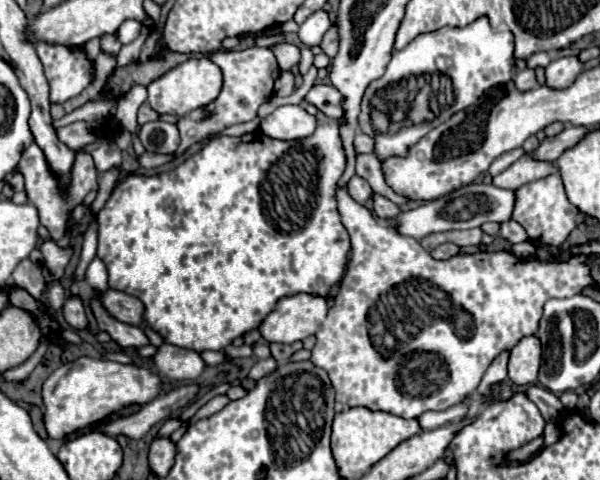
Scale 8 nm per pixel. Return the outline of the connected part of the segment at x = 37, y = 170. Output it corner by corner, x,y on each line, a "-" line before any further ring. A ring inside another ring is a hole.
32,143
24,153
22,159
18,163
20,171
24,173
26,179
26,193
28,193
28,201
38,209
40,213
40,223
50,231
50,237
54,241
60,241
66,235
66,225
70,219
70,213
82,203
82,199
90,193
90,191
98,191
98,169
90,157
90,153
78,153
74,159
74,165
70,169
70,183
64,187
60,183
60,179
52,173
44,153
40,151
40,147
36,143

